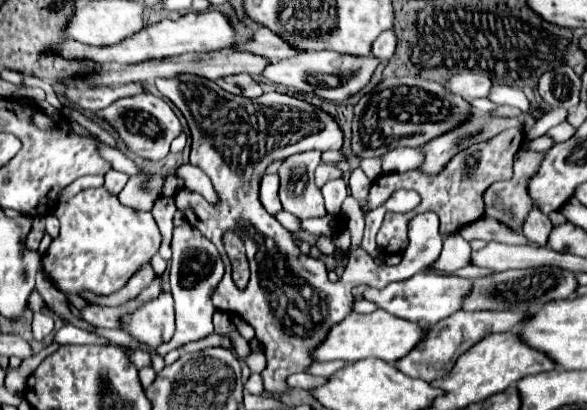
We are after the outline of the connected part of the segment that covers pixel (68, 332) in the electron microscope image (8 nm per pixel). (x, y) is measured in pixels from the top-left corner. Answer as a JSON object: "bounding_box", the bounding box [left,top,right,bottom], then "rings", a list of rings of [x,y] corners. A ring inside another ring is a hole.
{"bounding_box":[53,325,109,345],"rings":[[[63,325],[61,329],[57,329],[55,331],[55,339],[53,339],[53,343],[57,343],[57,345],[67,345],[67,343],[73,343],[73,345],[85,345],[85,343],[109,343],[107,339],[101,339],[101,337],[97,337],[97,335],[93,335],[93,333],[87,333],[87,331],[83,331],[83,329],[79,329],[79,327],[75,327],[75,325]]]}

